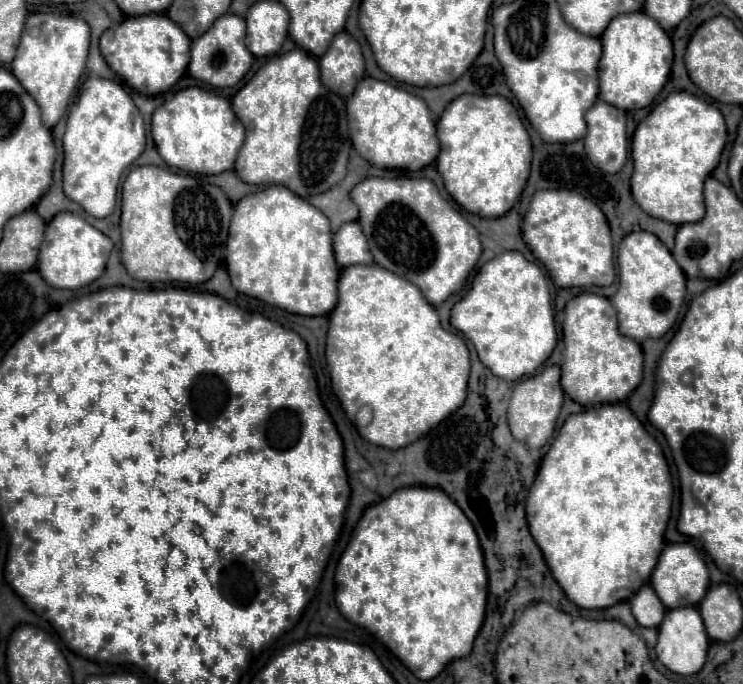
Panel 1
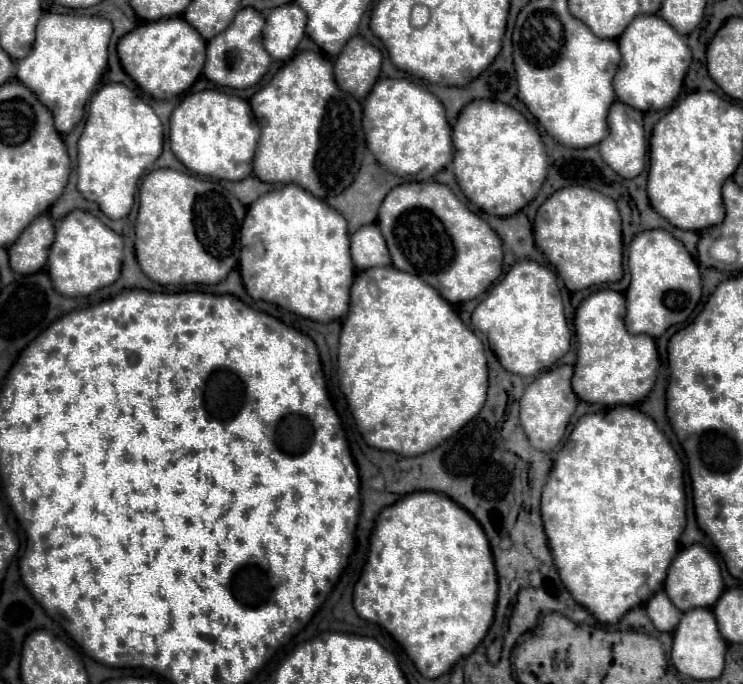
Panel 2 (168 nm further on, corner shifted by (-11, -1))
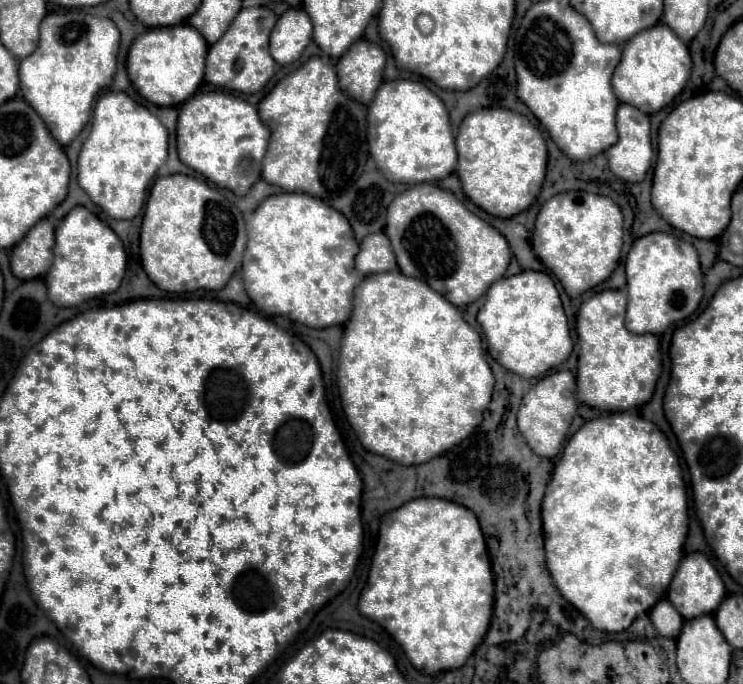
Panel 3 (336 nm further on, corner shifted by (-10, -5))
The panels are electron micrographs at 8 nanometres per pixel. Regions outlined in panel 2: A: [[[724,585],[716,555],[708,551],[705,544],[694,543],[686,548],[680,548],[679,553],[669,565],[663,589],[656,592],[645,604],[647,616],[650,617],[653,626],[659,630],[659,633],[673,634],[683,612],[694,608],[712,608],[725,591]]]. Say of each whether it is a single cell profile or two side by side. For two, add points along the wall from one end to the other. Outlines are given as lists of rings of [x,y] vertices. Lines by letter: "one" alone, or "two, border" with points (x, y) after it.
A: two, border (663, 589), (667, 597), (682, 612)

